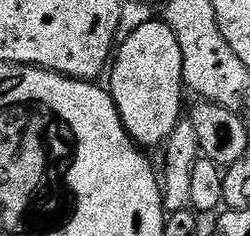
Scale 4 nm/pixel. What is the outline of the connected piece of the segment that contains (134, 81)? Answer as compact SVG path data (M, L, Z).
M151 20L140 26L117 47L108 74L108 91L115 100L123 126L137 145L144 148L163 145L181 121L183 59L184 53L178 45L178 38L162 20Z

